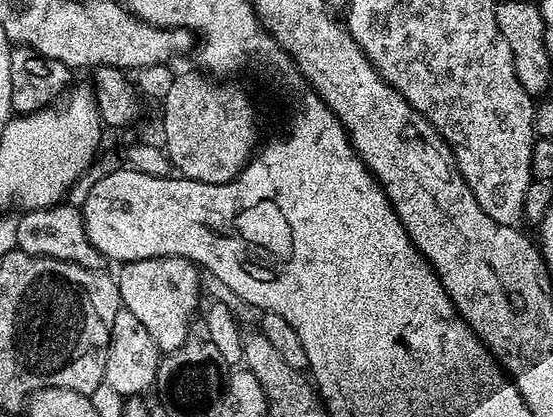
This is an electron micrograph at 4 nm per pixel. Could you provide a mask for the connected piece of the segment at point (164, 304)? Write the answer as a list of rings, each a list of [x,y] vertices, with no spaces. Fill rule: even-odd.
[[[154,257],[132,261],[127,273],[118,274],[119,299],[122,308],[133,311],[137,319],[153,335],[153,343],[164,354],[174,354],[188,344],[191,320],[199,309],[201,298],[200,270],[186,257]],[[199,272],[199,273],[198,273]]]

